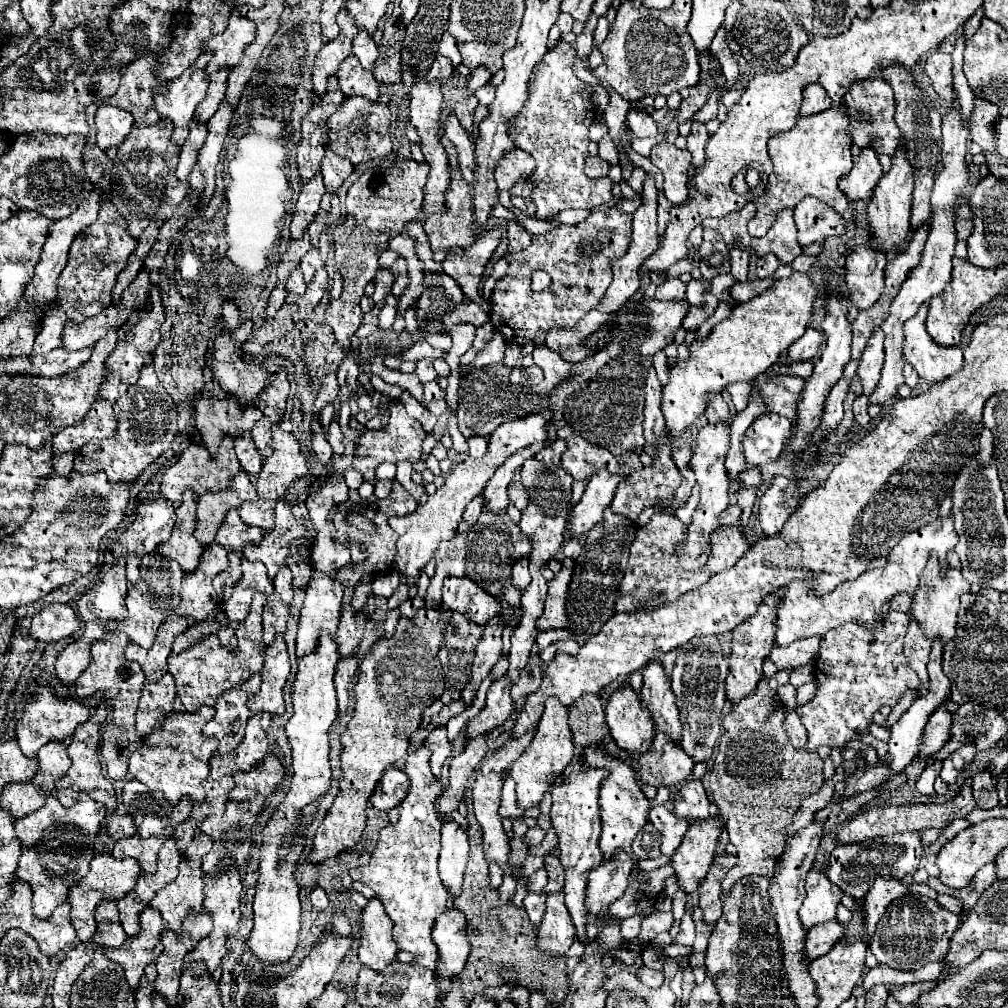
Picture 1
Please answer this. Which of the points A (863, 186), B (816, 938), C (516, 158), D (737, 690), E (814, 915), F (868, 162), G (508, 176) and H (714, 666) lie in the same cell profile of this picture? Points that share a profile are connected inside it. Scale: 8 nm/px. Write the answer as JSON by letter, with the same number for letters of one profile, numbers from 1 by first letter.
{"A":1,"B":2,"C":3,"D":4,"E":5,"F":1,"G":3,"H":6}

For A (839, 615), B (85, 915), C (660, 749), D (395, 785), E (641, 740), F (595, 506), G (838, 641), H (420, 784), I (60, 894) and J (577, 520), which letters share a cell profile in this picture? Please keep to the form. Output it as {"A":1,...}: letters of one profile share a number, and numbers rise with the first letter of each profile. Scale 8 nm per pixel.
{"A":1,"B":2,"C":3,"D":4,"E":5,"F":6,"G":7,"H":8,"I":9,"J":6}

